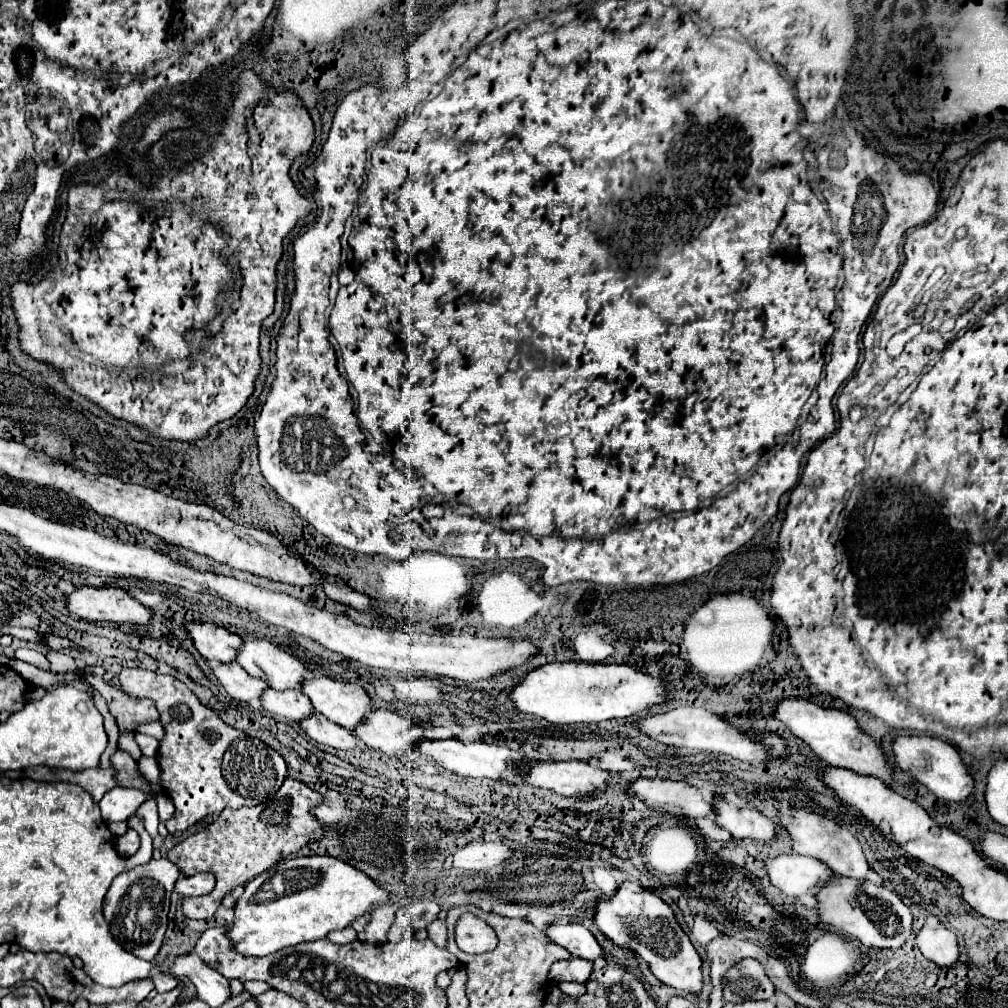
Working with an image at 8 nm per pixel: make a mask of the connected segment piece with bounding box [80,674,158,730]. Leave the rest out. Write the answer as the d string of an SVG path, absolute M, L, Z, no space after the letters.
M80 674L80 676L102 694L110 714L118 720L120 730L136 730L136 724L142 724L146 720L158 720L158 714L152 702L128 698L128 694L124 694L118 686L106 684L100 676L94 676L94 674Z

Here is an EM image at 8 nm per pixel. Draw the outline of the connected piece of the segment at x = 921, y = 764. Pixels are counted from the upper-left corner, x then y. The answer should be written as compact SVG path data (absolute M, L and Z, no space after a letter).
M902 736L894 742L894 756L896 766L904 772L908 772L914 780L924 784L928 790L932 790L938 798L950 800L950 802L964 802L974 792L974 778L964 766L958 750L932 736Z

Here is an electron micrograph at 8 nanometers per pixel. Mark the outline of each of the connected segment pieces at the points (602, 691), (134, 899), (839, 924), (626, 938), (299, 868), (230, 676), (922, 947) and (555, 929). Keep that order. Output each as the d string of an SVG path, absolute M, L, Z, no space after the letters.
M568 660L532 670L522 682L518 682L510 698L520 712L546 718L552 724L596 724L642 716L666 706L658 704L658 698L666 698L666 684L662 678L636 672L626 664L588 664Z
M160 858L136 866L128 872L122 872L112 882L104 898L104 918L110 924L112 936L116 936L116 940L120 942L120 946L124 946L124 950L132 952L142 960L154 960L168 926L170 894L178 878L180 870L176 870L176 866L168 858Z
M836 876L832 880L828 880L828 884L816 894L818 900L818 916L820 916L820 924L832 926L844 934L850 934L854 938L858 938L864 946L874 946L874 948L900 948L912 934L912 912L910 908L888 888L884 886L876 886L872 884L868 878L844 878L844 876Z
M624 882L616 896L598 900L594 922L614 944L634 950L638 956L642 956L660 982L694 996L702 992L702 960L690 938L676 922L670 906L656 894L644 890L636 882Z
M300 856L282 860L264 874L256 876L244 886L244 892L236 900L234 906L234 918L232 924L226 930L228 940L232 942L234 950L242 956L268 956L282 948L296 946L310 940L320 940L332 930L340 930L350 926L358 916L372 910L372 906L380 906L388 902L390 896L372 882L366 874L360 874L360 870L352 870L346 862L340 862L332 856Z
M228 662L228 664L216 664L212 668L216 680L222 684L222 688L240 702L256 702L260 698L260 690L264 690L266 682L260 678L252 678L246 670L242 670L240 664Z
M922 926L916 934L916 946L928 960L938 966L952 966L960 956L956 934L944 926Z
M564 924L564 926L548 926L546 936L554 942L564 946L572 956L586 958L590 962L600 962L602 948L596 942L596 938L590 934L590 930L582 924Z

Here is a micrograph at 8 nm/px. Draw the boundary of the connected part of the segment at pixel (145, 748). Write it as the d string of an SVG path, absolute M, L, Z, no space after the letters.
M136 734L136 742L138 742L140 750L142 750L146 756L154 756L154 754L156 754L156 750L158 750L158 740L154 740L152 736Z

